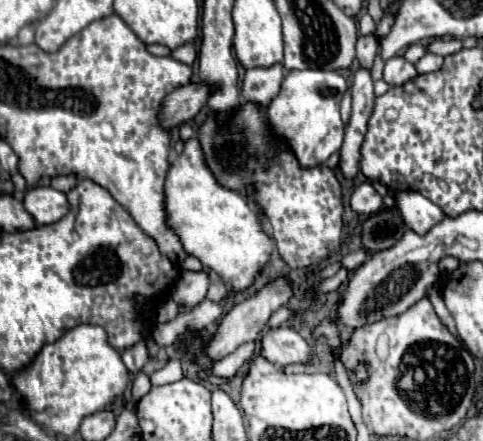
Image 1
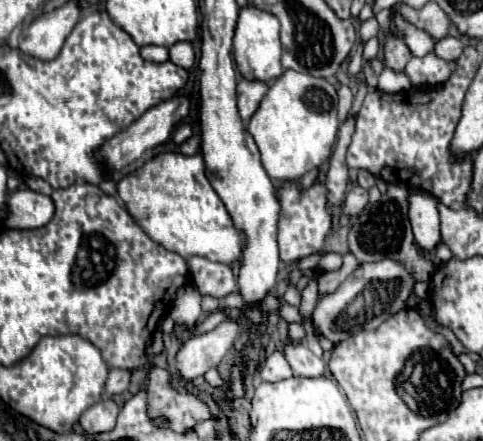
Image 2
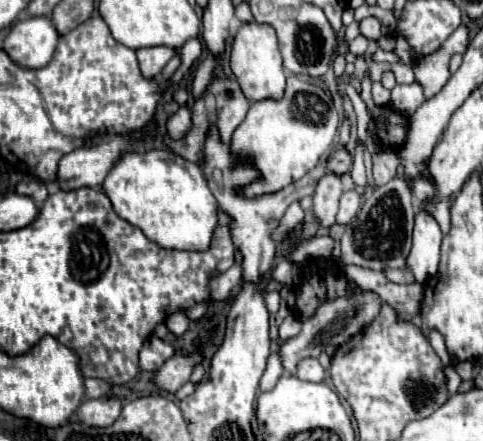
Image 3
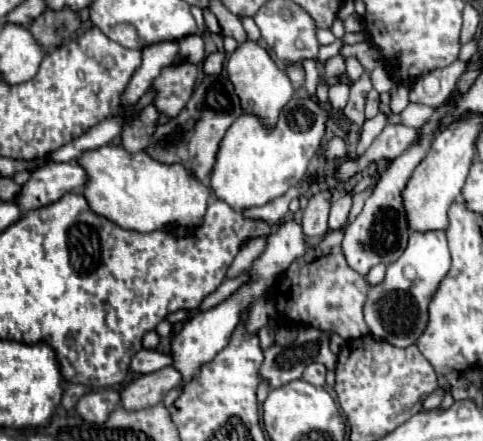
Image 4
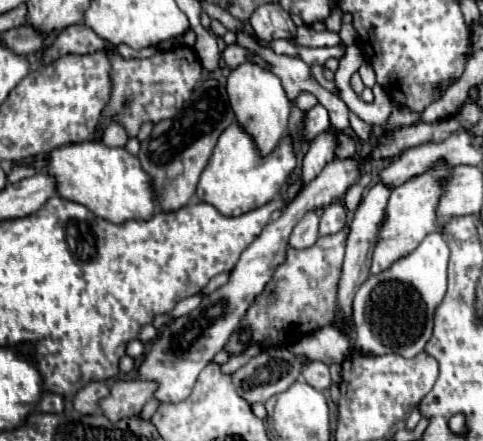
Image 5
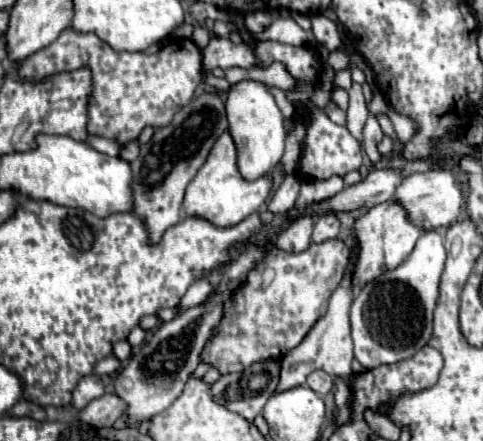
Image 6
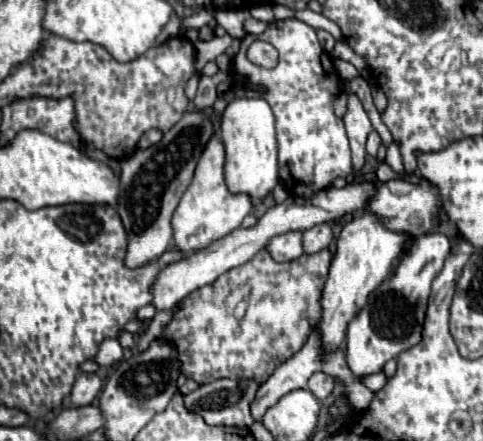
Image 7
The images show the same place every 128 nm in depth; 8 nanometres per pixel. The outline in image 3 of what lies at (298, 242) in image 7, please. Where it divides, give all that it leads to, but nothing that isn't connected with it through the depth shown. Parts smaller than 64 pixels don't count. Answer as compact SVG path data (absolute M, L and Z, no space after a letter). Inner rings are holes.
M328 174L318 182L316 192L314 192L312 212L322 228L330 228L336 222L334 218L338 212L340 196L342 196L342 182L336 174Z

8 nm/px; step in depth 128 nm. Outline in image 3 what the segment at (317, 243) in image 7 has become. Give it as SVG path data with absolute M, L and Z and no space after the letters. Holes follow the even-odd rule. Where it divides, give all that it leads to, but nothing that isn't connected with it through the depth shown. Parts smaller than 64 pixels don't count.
M350 190L350 192L344 192L342 198L340 198L340 208L338 208L338 214L336 214L336 222L338 224L350 224L352 218L356 218L360 210L360 194Z

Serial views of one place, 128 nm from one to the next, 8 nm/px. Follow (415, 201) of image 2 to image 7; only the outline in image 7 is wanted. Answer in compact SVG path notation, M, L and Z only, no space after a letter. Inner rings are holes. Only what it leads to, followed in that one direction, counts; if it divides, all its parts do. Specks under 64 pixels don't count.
M428 232L418 236L408 252L402 256L392 278L384 280L368 298L368 304L348 324L346 332L346 362L356 378L382 372L390 358L420 342L424 308L430 296L430 284L442 270L442 262L452 254L456 242L442 232Z

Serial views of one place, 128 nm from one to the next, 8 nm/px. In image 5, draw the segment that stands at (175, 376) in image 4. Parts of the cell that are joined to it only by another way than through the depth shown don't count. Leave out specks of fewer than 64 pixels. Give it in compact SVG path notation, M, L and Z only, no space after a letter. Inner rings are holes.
M118 380L110 394L100 400L100 410L110 422L130 418L142 410L142 406L152 398L156 384L142 380Z

